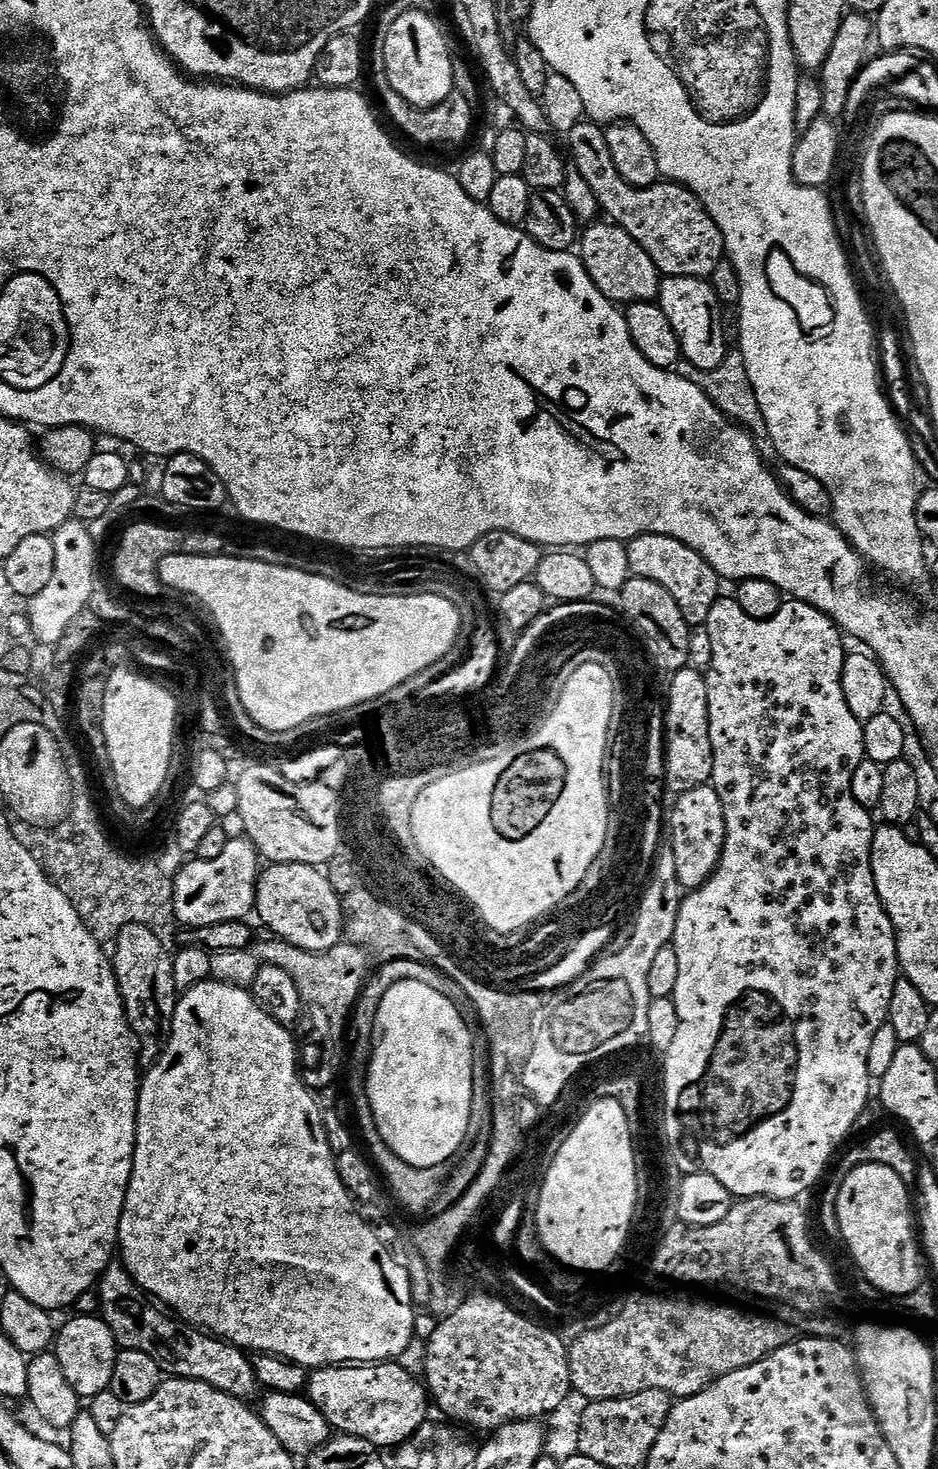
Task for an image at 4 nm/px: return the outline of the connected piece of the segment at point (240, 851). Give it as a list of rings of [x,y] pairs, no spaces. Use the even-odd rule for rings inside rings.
[[[229,839],[226,850],[222,850],[222,854],[213,860],[189,859],[175,876],[174,883],[171,885],[170,912],[173,912],[182,923],[189,924],[189,929],[195,930],[210,927],[212,924],[243,921],[248,918],[248,915],[250,917],[253,915],[256,907],[256,881],[259,880],[262,871],[262,857],[251,839],[243,839]]]

